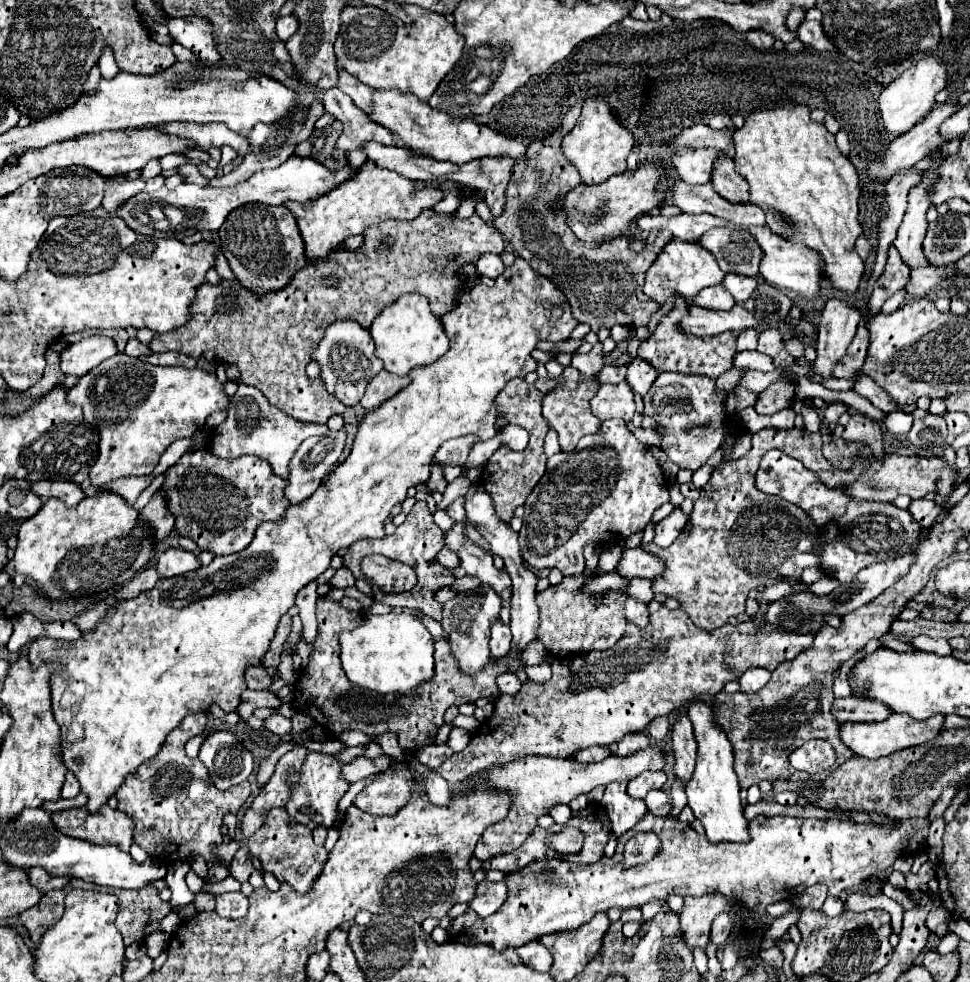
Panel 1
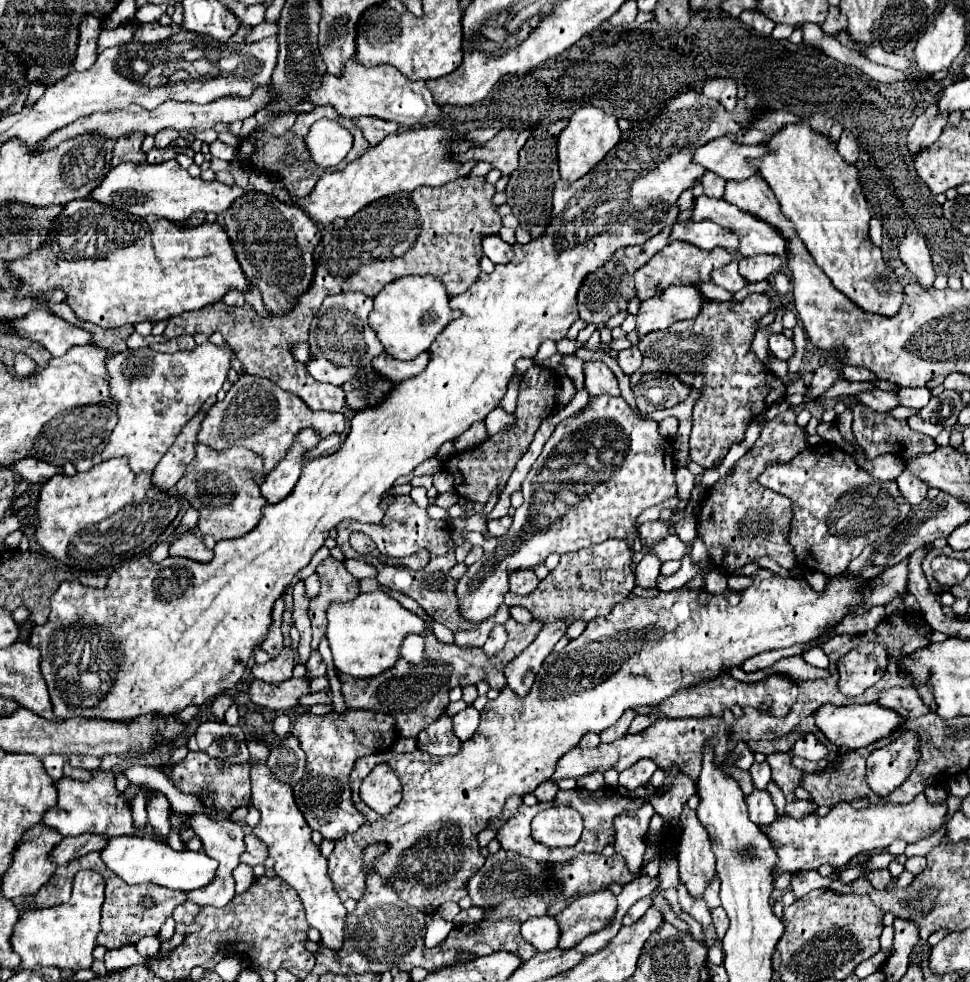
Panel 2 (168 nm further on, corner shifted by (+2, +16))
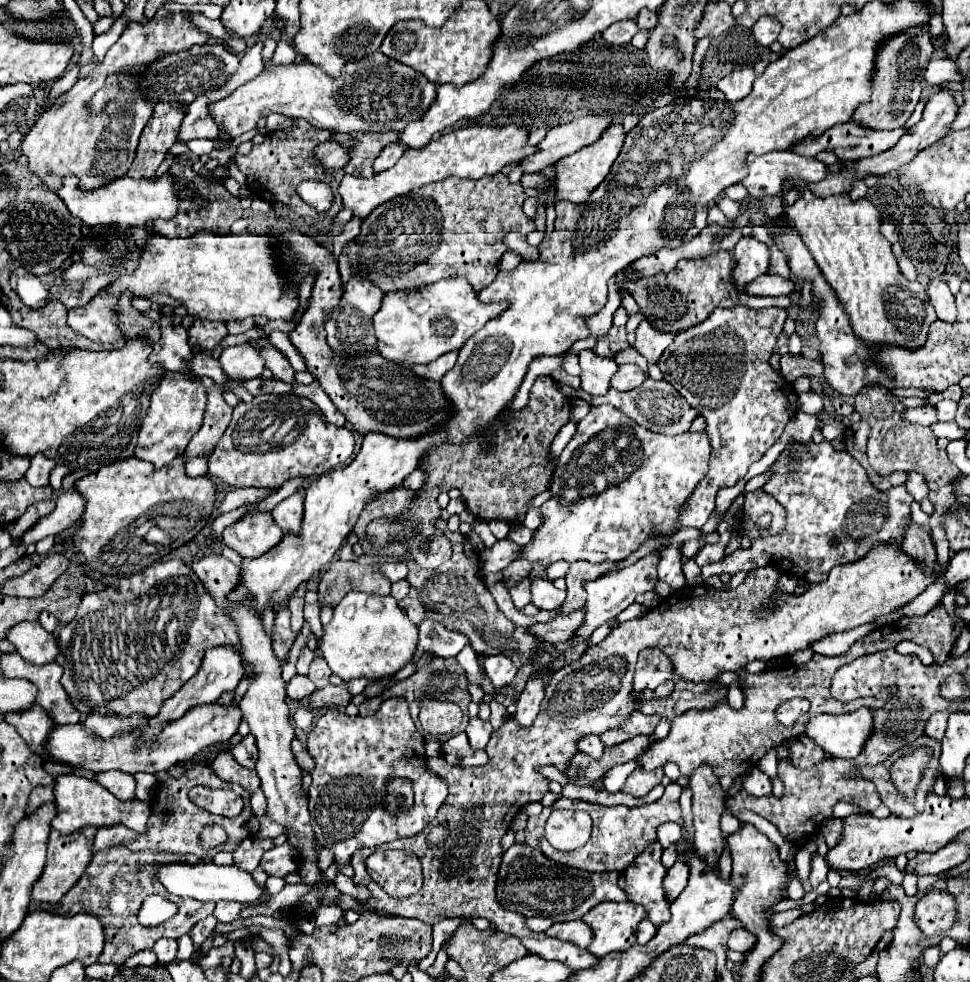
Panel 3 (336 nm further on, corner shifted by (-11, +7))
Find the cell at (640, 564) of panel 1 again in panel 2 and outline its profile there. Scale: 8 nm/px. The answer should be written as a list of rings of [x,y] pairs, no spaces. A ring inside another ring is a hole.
[[[676,534],[666,536],[666,540],[662,540],[660,544],[656,544],[656,548],[652,548],[652,552],[656,552],[656,556],[660,556],[662,562],[680,560],[688,550],[690,550],[690,546],[684,544]]]

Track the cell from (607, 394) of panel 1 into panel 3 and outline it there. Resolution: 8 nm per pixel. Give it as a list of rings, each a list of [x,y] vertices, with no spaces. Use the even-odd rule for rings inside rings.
[[[585,349],[579,353],[581,363],[581,387],[591,395],[605,395],[611,387],[609,381],[613,373],[617,373],[619,365],[609,357],[599,357],[591,349]]]

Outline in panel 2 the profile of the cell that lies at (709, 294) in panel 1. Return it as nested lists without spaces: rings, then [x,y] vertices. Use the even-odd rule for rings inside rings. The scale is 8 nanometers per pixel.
[[[732,260],[728,266],[720,268],[720,272],[712,272],[712,280],[714,280],[714,284],[718,284],[730,292],[738,292],[748,286],[748,280],[744,276],[740,276],[740,272],[738,272],[736,260]]]

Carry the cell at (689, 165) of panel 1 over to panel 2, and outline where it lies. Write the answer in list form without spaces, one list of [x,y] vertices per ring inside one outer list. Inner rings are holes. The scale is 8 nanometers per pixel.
[[[716,138],[696,150],[694,160],[726,180],[746,180],[758,172],[756,162],[768,152],[764,146],[738,144],[732,138]]]

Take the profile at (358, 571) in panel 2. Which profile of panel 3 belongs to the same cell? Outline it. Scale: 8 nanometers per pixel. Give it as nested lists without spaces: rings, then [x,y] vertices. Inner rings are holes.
[[[377,563],[377,569],[381,569],[381,573],[385,573],[385,577],[389,577],[391,581],[401,581],[409,573],[407,565],[403,563]]]

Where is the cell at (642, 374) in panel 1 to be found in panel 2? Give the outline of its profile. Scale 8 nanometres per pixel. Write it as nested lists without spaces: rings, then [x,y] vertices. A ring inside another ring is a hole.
[[[636,346],[630,348],[630,350],[618,352],[616,360],[618,360],[618,366],[622,368],[622,372],[628,374],[628,376],[632,376],[634,372],[638,372],[640,366],[642,366],[642,356],[640,356],[640,350]]]

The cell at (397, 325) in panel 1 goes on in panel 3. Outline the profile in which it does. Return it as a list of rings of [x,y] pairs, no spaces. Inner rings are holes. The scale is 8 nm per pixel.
[[[441,279],[421,289],[393,291],[383,297],[383,305],[373,319],[379,353],[397,363],[427,365],[443,353],[457,351],[485,323],[497,317],[507,303],[481,303],[467,279]]]

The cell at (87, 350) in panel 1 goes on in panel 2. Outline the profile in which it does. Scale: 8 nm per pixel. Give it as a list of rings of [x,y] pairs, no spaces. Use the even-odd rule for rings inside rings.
[[[44,308],[30,310],[22,318],[8,320],[8,324],[12,326],[10,330],[14,332],[14,336],[40,344],[52,356],[62,356],[68,348],[76,344],[90,344],[90,334],[86,330],[70,326]]]

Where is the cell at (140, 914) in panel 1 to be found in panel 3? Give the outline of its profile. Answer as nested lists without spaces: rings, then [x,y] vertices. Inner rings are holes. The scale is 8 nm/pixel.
[[[111,847],[105,851],[99,851],[97,855],[93,855],[91,859],[93,863],[89,865],[89,871],[85,871],[81,875],[81,879],[77,881],[77,885],[73,885],[73,889],[61,899],[61,907],[71,911],[75,909],[75,913],[93,913],[101,919],[103,927],[109,931],[109,939],[107,945],[103,949],[103,955],[99,957],[99,963],[115,963],[121,965],[129,955],[133,955],[135,951],[141,949],[151,949],[155,945],[155,941],[167,937],[167,939],[177,939],[179,935],[189,933],[189,929],[209,917],[215,909],[215,903],[201,903],[201,901],[193,901],[189,897],[173,897],[171,901],[179,907],[179,913],[169,919],[167,923],[161,923],[159,927],[143,927],[137,921],[137,911],[141,907],[141,903],[145,901],[147,895],[159,893],[165,895],[165,887],[153,877],[153,873],[149,873],[149,869],[155,869],[157,865],[163,863],[173,863],[173,861],[185,861],[183,855],[175,855],[175,857],[165,857],[159,853],[151,853],[151,851],[129,851],[125,847]],[[105,957],[113,957],[113,961],[103,961]]]

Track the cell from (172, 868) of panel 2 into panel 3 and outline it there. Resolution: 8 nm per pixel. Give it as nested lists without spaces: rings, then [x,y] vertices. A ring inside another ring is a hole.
[[[167,863],[167,865],[157,865],[155,873],[157,881],[165,885],[167,893],[177,895],[177,897],[191,897],[197,901],[239,901],[243,905],[249,905],[261,897],[261,887],[253,881],[251,873],[237,869],[237,867],[219,867],[215,863]]]

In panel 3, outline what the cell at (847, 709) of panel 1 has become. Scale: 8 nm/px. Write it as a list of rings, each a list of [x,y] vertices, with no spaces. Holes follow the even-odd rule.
[[[933,713],[933,717],[929,717],[925,723],[925,735],[935,737],[937,741],[941,741],[945,729],[947,729],[947,713]]]

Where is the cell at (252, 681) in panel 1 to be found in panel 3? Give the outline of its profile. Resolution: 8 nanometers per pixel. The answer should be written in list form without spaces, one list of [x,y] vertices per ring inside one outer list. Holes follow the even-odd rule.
[[[295,675],[287,685],[285,685],[285,693],[289,699],[299,701],[307,695],[311,695],[315,691],[315,685],[309,681],[307,675]]]

